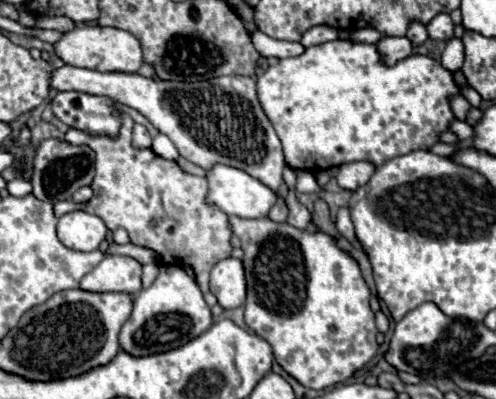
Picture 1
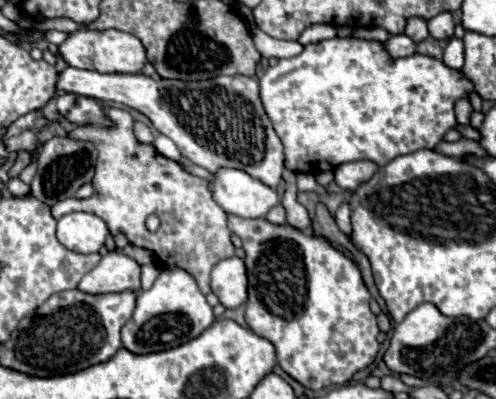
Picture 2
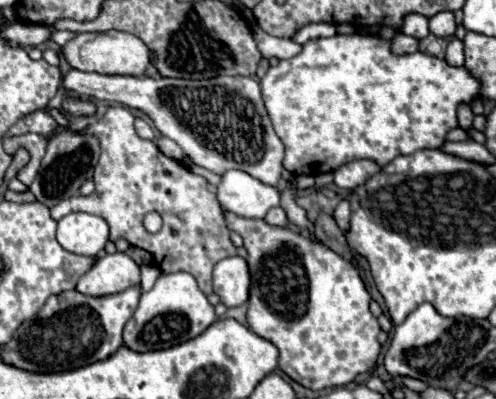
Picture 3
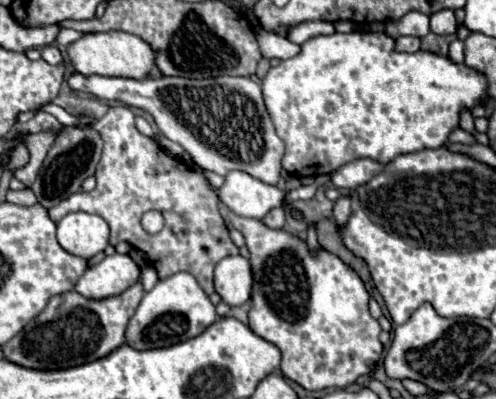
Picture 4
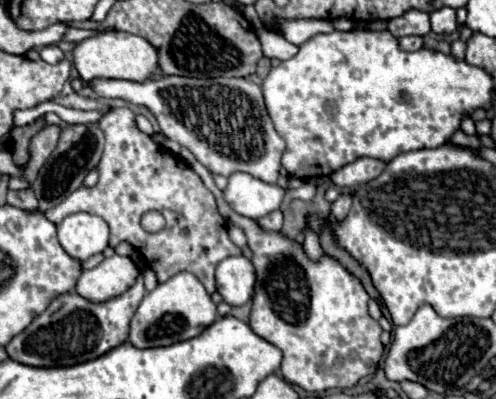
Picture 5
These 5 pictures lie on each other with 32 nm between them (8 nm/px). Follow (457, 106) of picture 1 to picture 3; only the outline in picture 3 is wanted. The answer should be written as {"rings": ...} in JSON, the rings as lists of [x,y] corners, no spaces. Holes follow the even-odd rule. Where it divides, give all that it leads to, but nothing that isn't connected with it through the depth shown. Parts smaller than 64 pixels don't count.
{"rings":[[[460,104],[460,108],[458,108],[458,124],[460,124],[460,128],[464,128],[464,130],[472,130],[472,110],[470,110],[470,106],[468,104]]]}

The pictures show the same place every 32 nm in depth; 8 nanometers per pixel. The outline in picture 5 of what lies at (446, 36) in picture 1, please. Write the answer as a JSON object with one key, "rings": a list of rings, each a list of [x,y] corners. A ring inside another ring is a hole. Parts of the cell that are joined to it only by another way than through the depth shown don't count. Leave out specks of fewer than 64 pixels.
{"rings":[[[440,8],[440,10],[434,10],[430,14],[430,20],[432,20],[432,30],[438,32],[438,34],[450,34],[458,28],[458,22],[456,22],[456,10],[454,8]]]}

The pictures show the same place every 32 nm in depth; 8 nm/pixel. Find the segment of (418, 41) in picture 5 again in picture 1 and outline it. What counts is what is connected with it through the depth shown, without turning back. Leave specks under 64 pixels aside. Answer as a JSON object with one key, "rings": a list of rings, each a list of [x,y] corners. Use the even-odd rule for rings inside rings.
{"rings":[[[388,36],[378,42],[378,48],[384,60],[388,60],[388,64],[394,64],[396,60],[402,60],[414,54],[414,46],[406,36]]]}

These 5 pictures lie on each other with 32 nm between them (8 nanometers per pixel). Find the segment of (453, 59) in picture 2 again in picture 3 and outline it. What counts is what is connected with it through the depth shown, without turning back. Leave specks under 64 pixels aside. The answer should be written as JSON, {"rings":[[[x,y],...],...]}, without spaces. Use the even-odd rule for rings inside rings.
{"rings":[[[454,38],[454,40],[448,44],[446,60],[448,60],[448,64],[452,64],[452,66],[462,66],[462,64],[464,64],[464,44],[462,44],[462,40]]]}

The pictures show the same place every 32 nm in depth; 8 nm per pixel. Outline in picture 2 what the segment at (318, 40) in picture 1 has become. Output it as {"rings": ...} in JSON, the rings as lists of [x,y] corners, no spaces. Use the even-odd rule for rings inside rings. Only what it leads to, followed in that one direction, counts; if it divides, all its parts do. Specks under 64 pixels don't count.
{"rings":[[[312,24],[308,26],[300,36],[298,36],[298,42],[300,44],[310,44],[310,42],[320,42],[320,40],[326,40],[326,38],[334,38],[336,36],[336,26],[332,24]]]}

